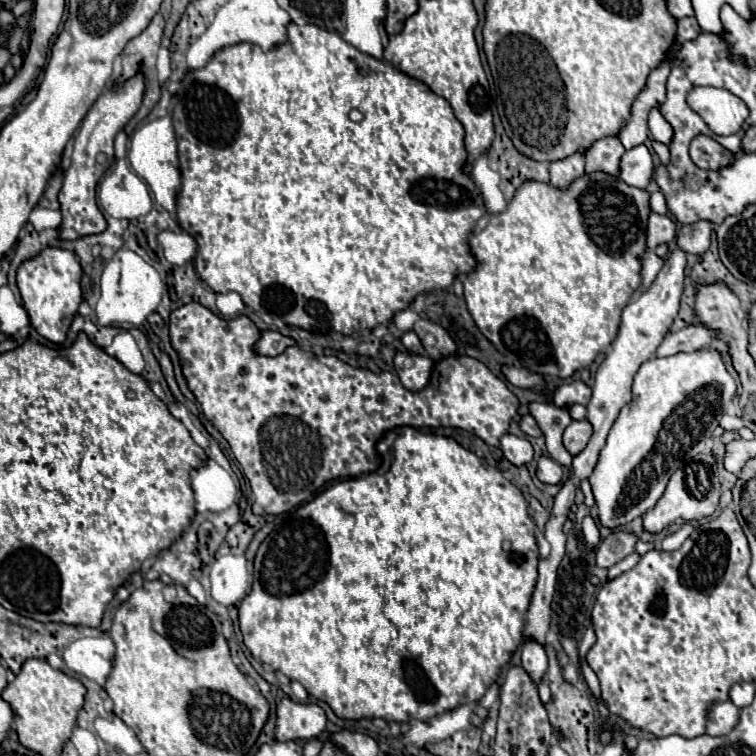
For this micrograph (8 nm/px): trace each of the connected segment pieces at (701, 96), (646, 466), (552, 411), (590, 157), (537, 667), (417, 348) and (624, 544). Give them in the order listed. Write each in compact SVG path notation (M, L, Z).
M699 86L693 88L687 96L687 104L703 118L703 122L715 134L735 134L741 130L743 122L749 116L749 110L741 98L729 90Z
M701 348L641 364L633 380L633 400L621 410L589 476L603 526L615 530L657 504L669 476L683 460L697 456L697 444L705 444L705 436L713 434L719 424L717 412L723 412L723 396L735 396L735 390L735 380L717 350Z
M533 402L529 406L529 410L545 434L545 442L547 442L547 450L549 450L551 458L557 460L559 464L571 468L573 456L565 450L565 446L561 442L563 430L571 422L569 412L565 408L557 408L557 406L549 406L549 404L537 404L537 402Z
M617 136L611 138L601 138L597 140L587 152L587 164L585 164L585 172L593 174L593 172L605 172L605 174L613 174L619 176L619 162L623 156L625 148L621 146Z
M527 640L523 642L523 668L525 672L533 678L535 684L541 682L541 678L545 676L545 670L547 670L547 654L545 654L545 648L541 644L537 644L535 640Z
M405 332L403 334L403 338L401 338L401 342L403 342L403 346L411 352L411 354L425 354L425 348L423 348L423 344L421 344L421 340L417 338L417 334L415 332Z
M611 532L607 538L603 538L597 546L597 566L599 568L611 568L625 556L629 556L635 550L635 542L639 538L633 532Z

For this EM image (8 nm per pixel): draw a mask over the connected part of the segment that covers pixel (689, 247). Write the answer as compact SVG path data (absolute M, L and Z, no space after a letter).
M699 220L695 224L687 224L677 232L677 244L681 250L691 254L703 254L709 248L713 224Z

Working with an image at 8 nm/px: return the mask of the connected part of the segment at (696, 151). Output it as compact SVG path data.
M697 136L691 142L689 154L691 160L703 170L719 170L733 162L733 154L708 136Z

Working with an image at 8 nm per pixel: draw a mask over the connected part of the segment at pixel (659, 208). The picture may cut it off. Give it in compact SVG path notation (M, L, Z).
M653 192L649 202L651 202L651 210L657 212L657 214L667 214L669 212L667 210L667 204L665 204L665 196L661 192Z

